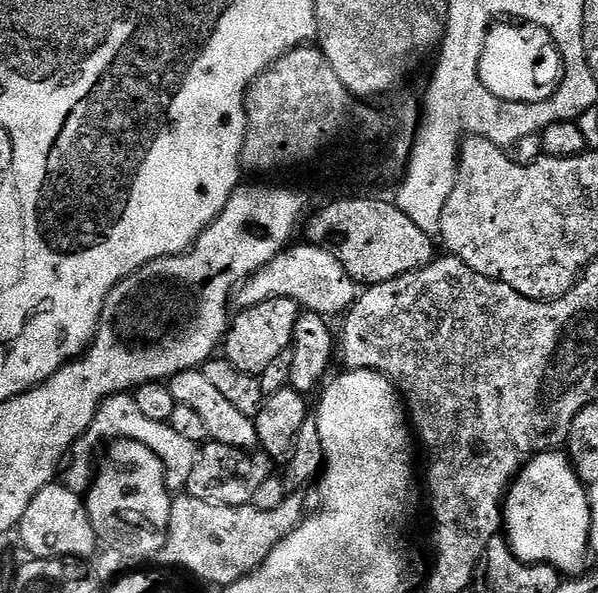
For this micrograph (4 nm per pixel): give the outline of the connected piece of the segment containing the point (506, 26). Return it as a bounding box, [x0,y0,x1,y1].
[479,20,564,102]

